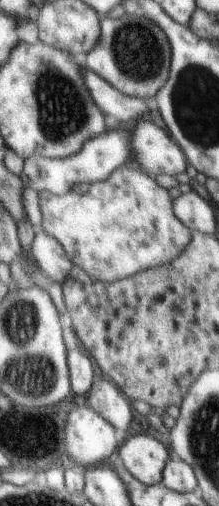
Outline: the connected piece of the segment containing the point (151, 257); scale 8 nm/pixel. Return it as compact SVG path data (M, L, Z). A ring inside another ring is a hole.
M129 163L119 166L115 171L111 172L111 175L102 182L95 182L94 184L83 184L76 185L72 187L65 195L58 196L49 192L39 192L39 203L42 213L42 228L47 235L54 237L66 251L66 254L70 257L74 266L81 267L91 279L96 279L97 281L107 282L117 282L125 277L131 277L134 273L139 273L139 271L145 271L149 267L159 267L164 266L166 263L173 262L175 258L188 246L191 241L192 232L185 227L183 222L180 222L172 210L172 200L169 196L168 191L159 186L155 179L150 175L147 175L141 170L131 168Z

